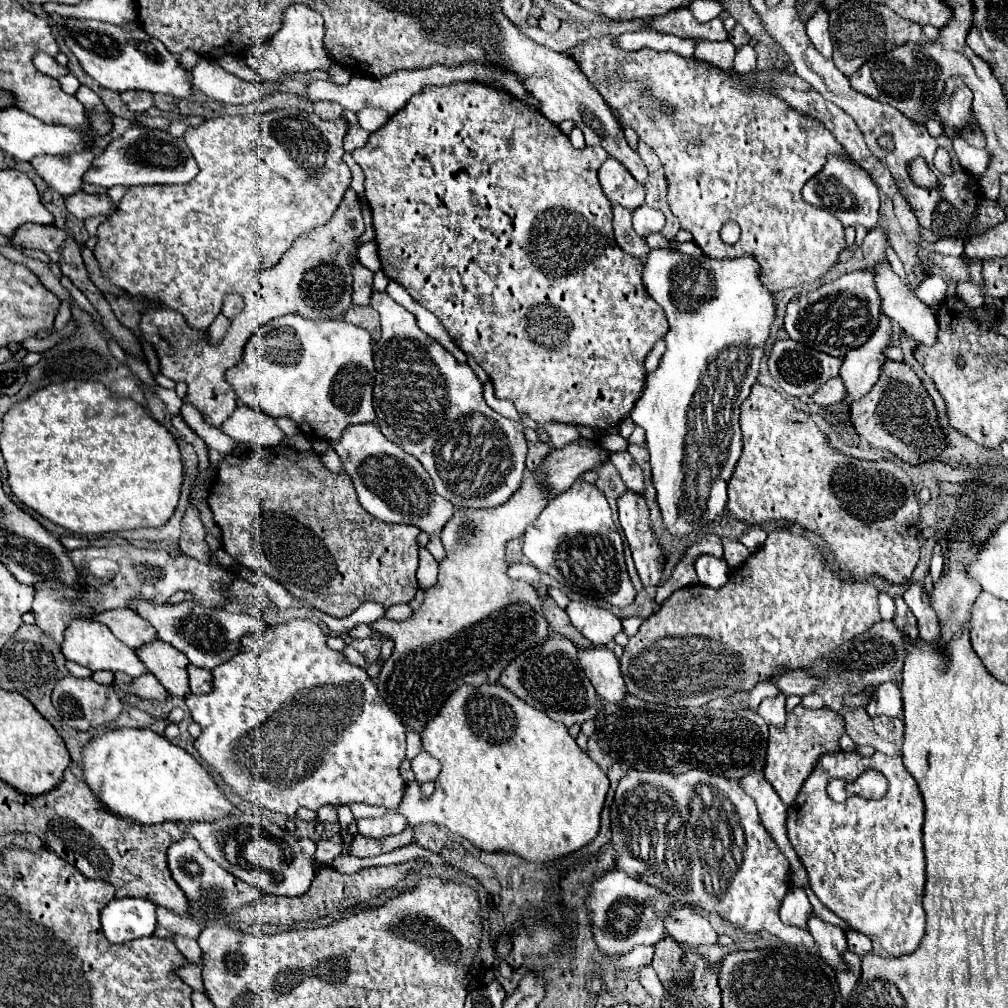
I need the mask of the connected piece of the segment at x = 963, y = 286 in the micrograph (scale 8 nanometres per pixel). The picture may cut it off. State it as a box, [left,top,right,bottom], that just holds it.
[956,281,984,308]

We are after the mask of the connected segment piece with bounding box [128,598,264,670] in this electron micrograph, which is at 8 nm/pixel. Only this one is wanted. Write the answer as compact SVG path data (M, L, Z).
M132 598L128 608L132 608L138 616L144 616L144 620L152 622L158 640L172 644L190 660L190 664L206 670L212 670L224 664L226 660L230 660L236 654L240 638L244 634L258 632L264 628L262 618L230 612L224 608L206 608L202 604L196 604L196 600L186 600L180 604L170 604L170 602L158 604L144 598Z

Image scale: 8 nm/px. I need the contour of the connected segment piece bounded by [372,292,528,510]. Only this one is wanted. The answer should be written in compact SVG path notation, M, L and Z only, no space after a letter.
M372 292L372 308L380 314L380 324L382 324L382 338L374 344L374 364L376 364L376 384L374 384L374 408L376 408L376 424L380 426L382 434L388 440L394 440L398 446L402 446L408 454L412 454L414 458L418 458L422 462L422 466L426 468L426 472L430 474L430 478L434 480L434 488L436 492L450 500L456 508L496 508L504 502L508 502L512 498L512 494L520 488L522 484L522 474L524 474L524 462L526 462L526 452L528 452L528 444L524 440L524 426L520 422L512 422L500 414L496 414L492 408L488 408L488 404L482 398L482 382L480 378L472 372L472 368L468 364L458 364L456 358L436 340L432 340L428 334L424 334L418 326L416 326L416 318L402 308L400 304L396 304L386 292Z

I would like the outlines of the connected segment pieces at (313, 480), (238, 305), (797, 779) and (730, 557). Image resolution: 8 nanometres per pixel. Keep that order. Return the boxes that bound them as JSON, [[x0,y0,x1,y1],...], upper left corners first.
[[208,446,420,618],[222,296,244,320],[764,704,844,806],[722,538,750,570]]

